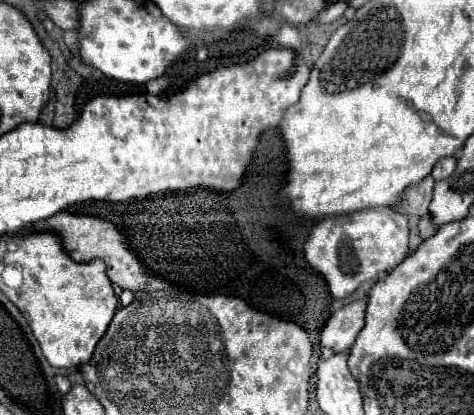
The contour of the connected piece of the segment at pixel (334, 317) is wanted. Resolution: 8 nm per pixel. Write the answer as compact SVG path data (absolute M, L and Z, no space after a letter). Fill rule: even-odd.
M366 299L352 301L342 309L334 311L320 333L320 345L332 349L334 353L348 353L356 335L364 325Z

